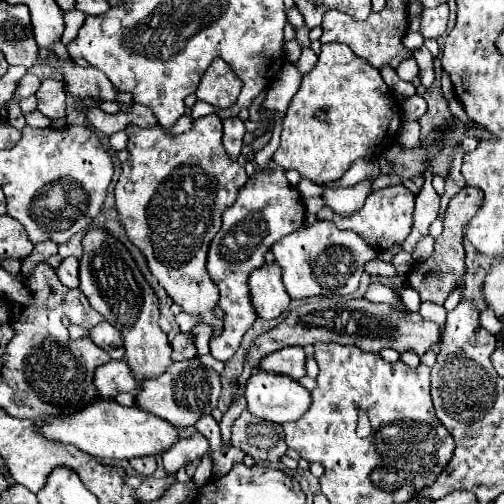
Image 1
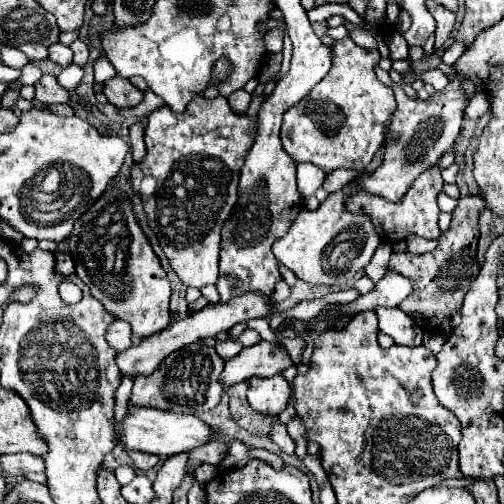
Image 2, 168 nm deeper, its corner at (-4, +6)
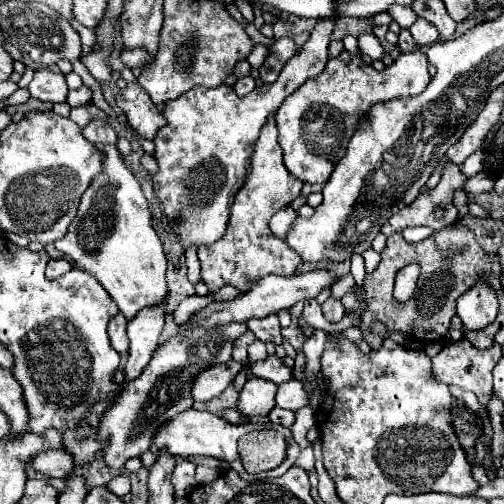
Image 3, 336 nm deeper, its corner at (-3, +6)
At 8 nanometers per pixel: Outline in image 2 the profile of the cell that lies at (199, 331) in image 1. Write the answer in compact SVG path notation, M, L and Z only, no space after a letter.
M226 340L226 342L216 342L216 354L224 360L234 358L242 350L242 344L236 340Z

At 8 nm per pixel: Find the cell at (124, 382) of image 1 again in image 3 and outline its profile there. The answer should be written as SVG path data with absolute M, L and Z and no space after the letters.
M311 270L305 274L293 274L293 276L265 276L259 284L255 284L249 292L241 294L235 300L227 300L227 302L217 302L207 306L205 310L199 312L199 316L195 314L191 324L201 324L207 328L213 328L215 324L229 324L229 322L247 322L251 318L265 318L269 314L277 314L279 310L291 308L297 302L305 302L311 298L317 298L317 294L321 290L331 288L337 282L335 276L331 276L327 270Z

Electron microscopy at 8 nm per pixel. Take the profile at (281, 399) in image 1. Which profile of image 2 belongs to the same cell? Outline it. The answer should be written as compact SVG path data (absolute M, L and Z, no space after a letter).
M276 374L272 378L254 376L248 382L248 402L256 412L278 416L292 398L292 386L282 376Z

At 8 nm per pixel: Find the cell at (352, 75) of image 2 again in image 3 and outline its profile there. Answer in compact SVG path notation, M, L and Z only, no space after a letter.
M419 50L401 54L401 58L391 66L385 66L383 72L365 64L361 56L351 56L349 52L331 58L323 74L307 80L307 84L293 92L275 114L285 168L301 182L325 184L335 164L345 156L345 148L355 132L359 116L363 116L363 112L375 102L423 92L429 80L427 56Z

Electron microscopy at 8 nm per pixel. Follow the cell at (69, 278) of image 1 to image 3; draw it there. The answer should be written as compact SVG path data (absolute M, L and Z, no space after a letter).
M61 258L61 260L49 260L49 264L47 264L47 278L55 280L55 278L67 274L71 268L73 268L73 264L67 262L65 258Z

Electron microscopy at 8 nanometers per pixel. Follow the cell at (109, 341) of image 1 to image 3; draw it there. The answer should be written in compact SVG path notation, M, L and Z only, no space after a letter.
M117 314L111 322L109 322L109 340L111 340L111 346L119 352L119 354L125 354L129 350L129 338L127 338L127 318L123 314Z

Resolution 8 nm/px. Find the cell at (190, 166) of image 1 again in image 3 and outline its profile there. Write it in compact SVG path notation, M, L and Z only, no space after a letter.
M337 18L319 20L311 30L309 40L285 64L279 78L273 84L257 86L245 98L239 98L231 86L221 84L217 88L191 88L165 104L163 114L167 116L167 126L161 128L153 140L153 156L159 162L159 172L153 176L153 188L163 202L171 228L183 240L183 248L191 244L197 248L201 244L213 244L225 234L235 194L251 172L249 160L261 126L267 124L269 116L277 112L289 94L323 72L329 60L327 48L335 22Z

